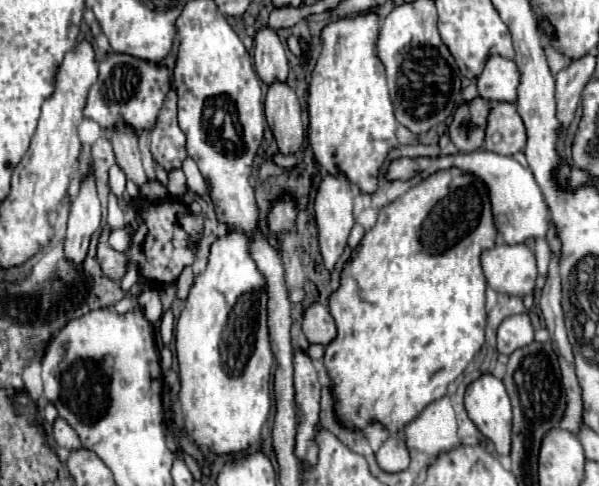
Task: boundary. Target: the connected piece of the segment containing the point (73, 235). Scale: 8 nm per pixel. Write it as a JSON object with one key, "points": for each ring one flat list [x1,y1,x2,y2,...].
{"points":[[89,170,83,180,77,198,71,204,69,210,69,226,65,236,65,256,77,264,85,260,89,240,99,230,101,224,101,206,95,186,93,170]]}

